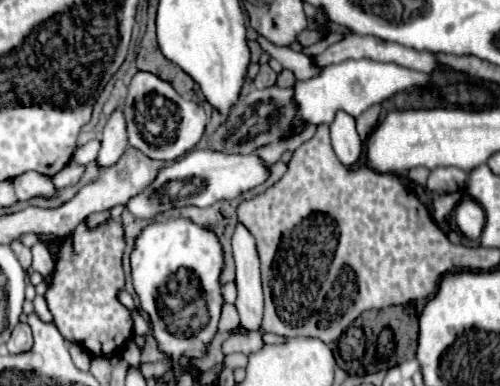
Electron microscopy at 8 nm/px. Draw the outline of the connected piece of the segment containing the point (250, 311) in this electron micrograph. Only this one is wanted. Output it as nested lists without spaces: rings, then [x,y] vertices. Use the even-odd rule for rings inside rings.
[[[238,223],[232,249],[236,259],[236,285],[238,299],[236,307],[240,313],[240,327],[246,331],[258,331],[262,323],[262,285],[260,285],[260,259],[256,253],[256,243],[250,231]]]

